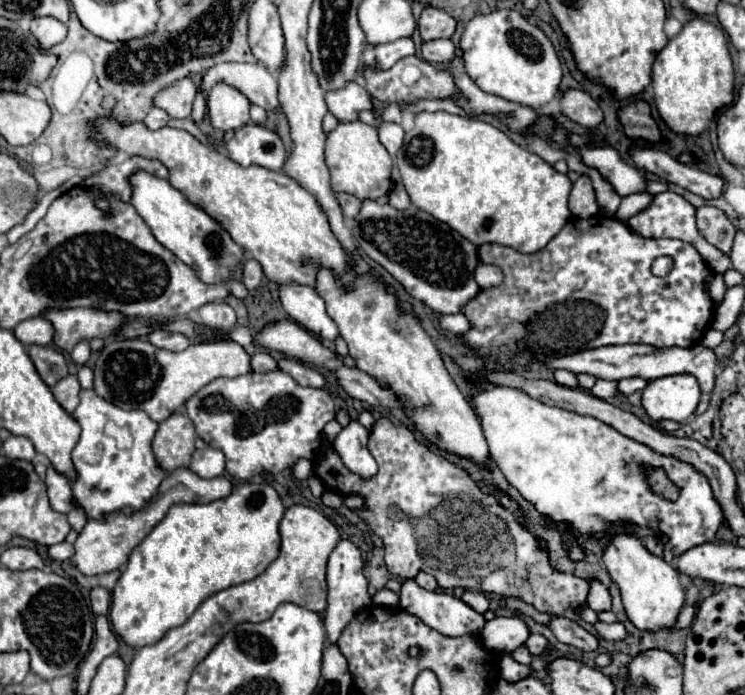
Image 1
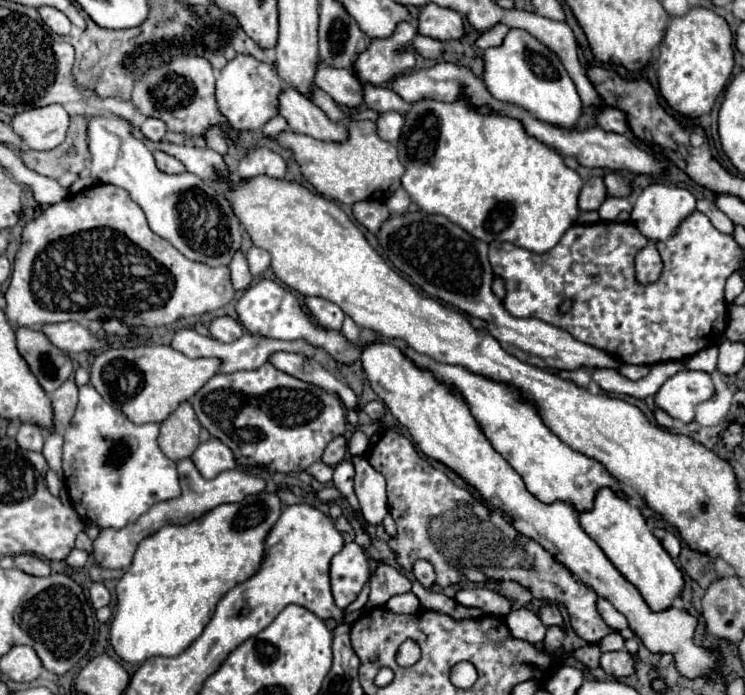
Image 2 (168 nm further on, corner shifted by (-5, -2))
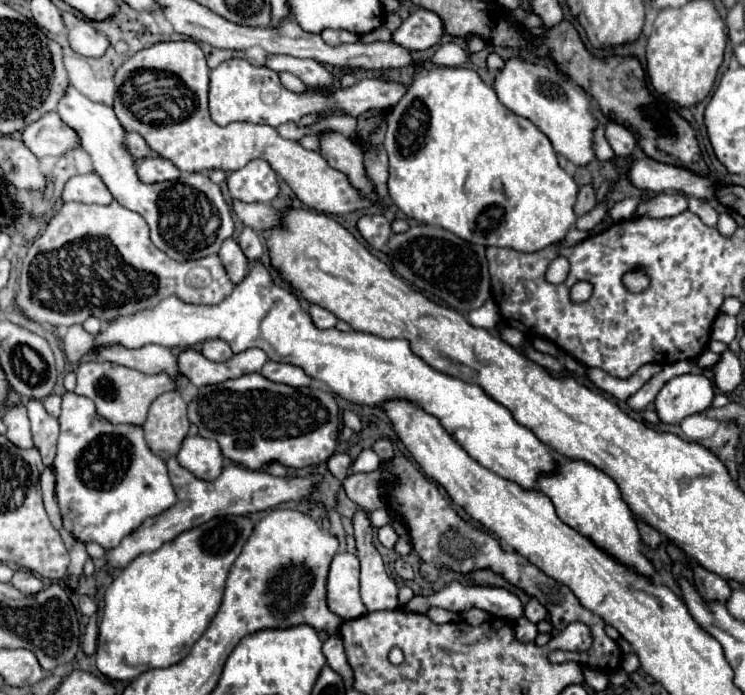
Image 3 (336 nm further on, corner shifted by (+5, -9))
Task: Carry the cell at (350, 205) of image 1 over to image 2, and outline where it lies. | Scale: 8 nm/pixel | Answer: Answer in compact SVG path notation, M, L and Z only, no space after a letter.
M359 201L359 203L353 203L353 215L365 229L375 233L381 227L381 223L391 213L389 213L385 203L379 203L379 201Z

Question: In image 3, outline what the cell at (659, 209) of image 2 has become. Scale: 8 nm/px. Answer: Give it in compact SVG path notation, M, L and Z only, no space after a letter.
M663 192L655 198L647 198L635 212L635 216L651 216L651 218L667 218L677 216L687 210L687 196L677 192Z

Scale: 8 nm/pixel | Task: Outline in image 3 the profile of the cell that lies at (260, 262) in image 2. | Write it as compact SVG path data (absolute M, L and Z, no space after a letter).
M249 226L243 228L243 232L241 232L241 236L239 236L239 246L243 248L245 256L247 256L251 262L253 262L253 260L259 260L259 256L263 254L263 240L261 240L261 236L259 236L253 228L249 228Z

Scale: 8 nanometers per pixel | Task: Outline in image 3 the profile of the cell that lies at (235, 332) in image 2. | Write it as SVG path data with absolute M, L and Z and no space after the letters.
M209 340L201 346L201 354L205 358L209 358L211 362L225 362L233 356L231 348L227 342L221 342L221 340Z

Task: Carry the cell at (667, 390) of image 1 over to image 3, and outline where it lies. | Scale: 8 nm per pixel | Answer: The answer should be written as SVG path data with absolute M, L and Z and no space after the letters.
M683 374L669 380L657 394L655 408L661 422L679 424L683 418L705 412L715 398L713 382L705 374Z

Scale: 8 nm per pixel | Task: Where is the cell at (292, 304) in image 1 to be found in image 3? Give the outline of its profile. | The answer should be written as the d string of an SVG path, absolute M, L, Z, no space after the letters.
M317 304L309 306L309 314L311 314L311 320L317 328L333 328L339 320L333 312L329 312L329 310L325 310L323 306L317 306Z

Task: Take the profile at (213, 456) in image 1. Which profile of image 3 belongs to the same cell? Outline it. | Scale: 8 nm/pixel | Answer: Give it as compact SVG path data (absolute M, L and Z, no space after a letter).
M187 436L177 452L177 462L195 478L215 480L223 470L223 454L217 442L209 438Z

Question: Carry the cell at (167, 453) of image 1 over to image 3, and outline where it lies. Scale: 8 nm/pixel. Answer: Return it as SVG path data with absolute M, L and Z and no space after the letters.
M165 392L149 406L147 420L143 424L145 440L149 448L163 460L175 456L183 438L189 432L187 402L181 392Z

